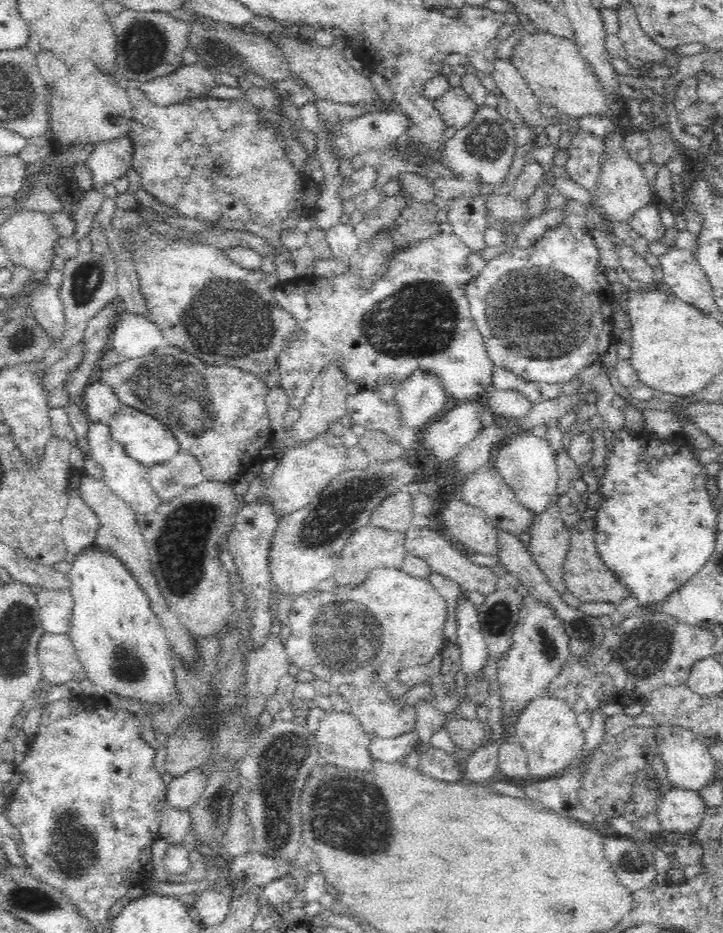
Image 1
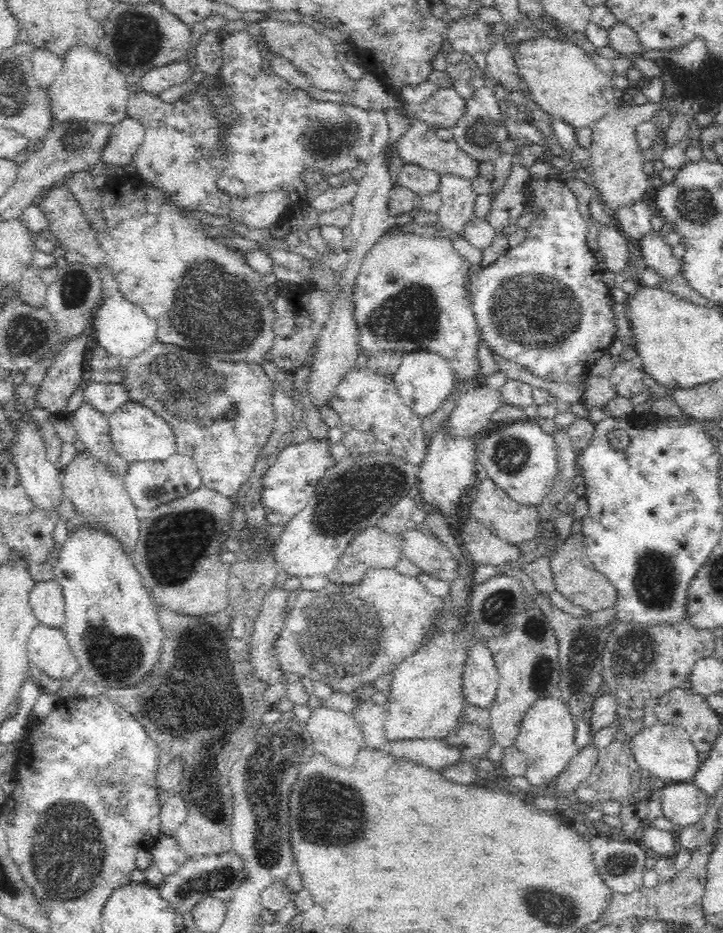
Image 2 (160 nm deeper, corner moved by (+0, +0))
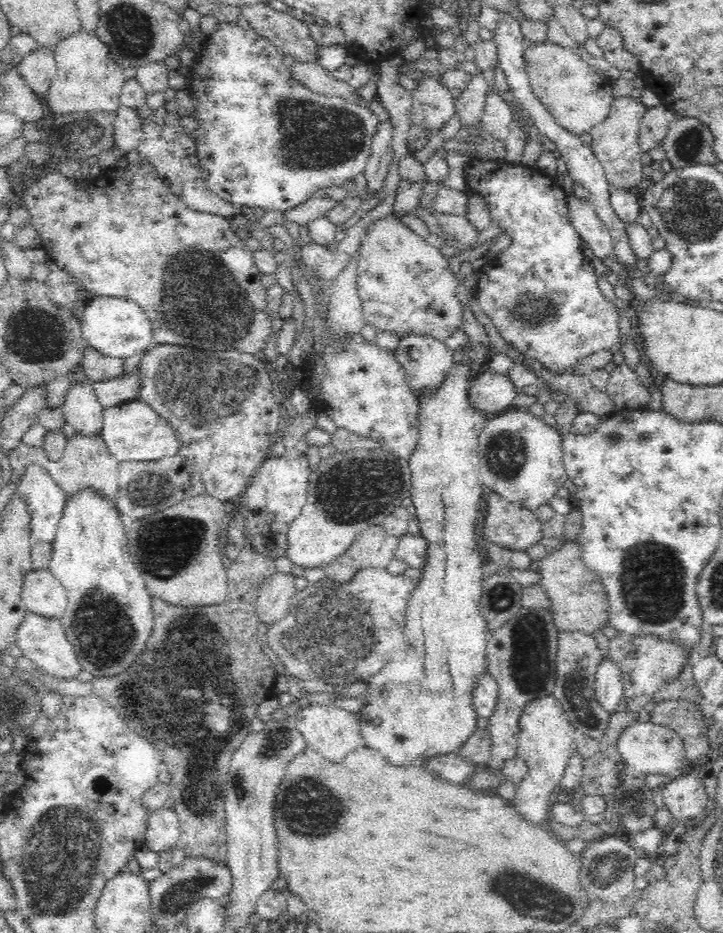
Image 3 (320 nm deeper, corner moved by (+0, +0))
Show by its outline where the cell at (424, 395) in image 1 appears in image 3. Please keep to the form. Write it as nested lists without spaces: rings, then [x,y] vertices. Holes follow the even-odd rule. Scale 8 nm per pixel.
[[[408,334],[402,338],[398,342],[394,355],[401,364],[406,380],[418,402],[427,395],[430,397],[435,394],[434,392],[438,392],[444,386],[444,382],[446,382],[446,378],[449,377],[449,372],[455,364],[452,353],[444,342],[417,334]]]

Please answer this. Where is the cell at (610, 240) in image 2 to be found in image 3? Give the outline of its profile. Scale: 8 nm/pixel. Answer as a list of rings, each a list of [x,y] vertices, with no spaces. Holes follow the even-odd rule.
[[[570,195],[568,202],[570,221],[596,258],[604,259],[610,254],[614,254],[614,239],[605,224],[599,219],[591,199],[582,200]]]

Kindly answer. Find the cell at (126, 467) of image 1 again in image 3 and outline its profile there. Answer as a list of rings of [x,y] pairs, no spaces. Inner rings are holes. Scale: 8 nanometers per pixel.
[[[74,380],[69,389],[65,401],[59,406],[68,424],[80,436],[101,436],[105,408],[95,398],[91,381]]]

